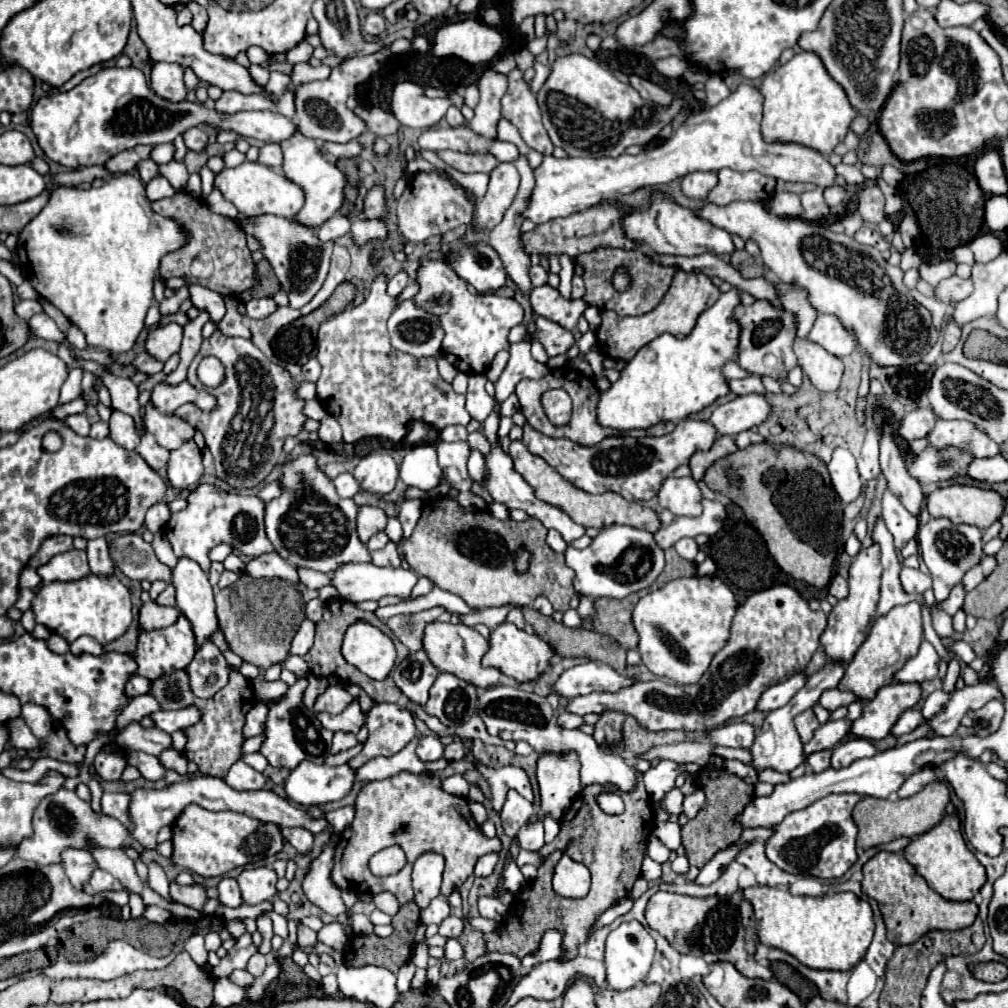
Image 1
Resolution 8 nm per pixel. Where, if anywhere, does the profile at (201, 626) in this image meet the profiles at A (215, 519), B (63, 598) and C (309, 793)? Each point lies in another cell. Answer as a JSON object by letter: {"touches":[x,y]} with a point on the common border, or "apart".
{"A":{"touches":[195,562]},"B":"apart","C":"apart"}

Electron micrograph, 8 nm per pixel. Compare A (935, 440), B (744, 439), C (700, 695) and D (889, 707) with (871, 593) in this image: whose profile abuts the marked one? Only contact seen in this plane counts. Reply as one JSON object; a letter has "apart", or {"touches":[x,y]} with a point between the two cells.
{"A":"apart","B":"apart","C":{"touches":[823,631]},"D":"apart"}

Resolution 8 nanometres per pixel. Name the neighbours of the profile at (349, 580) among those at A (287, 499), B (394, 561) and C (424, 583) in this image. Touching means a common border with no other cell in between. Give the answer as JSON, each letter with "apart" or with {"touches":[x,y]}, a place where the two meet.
{"A":{"touches":[349,562]},"B":{"touches":[384,567]},"C":{"touches":[413,587]}}

